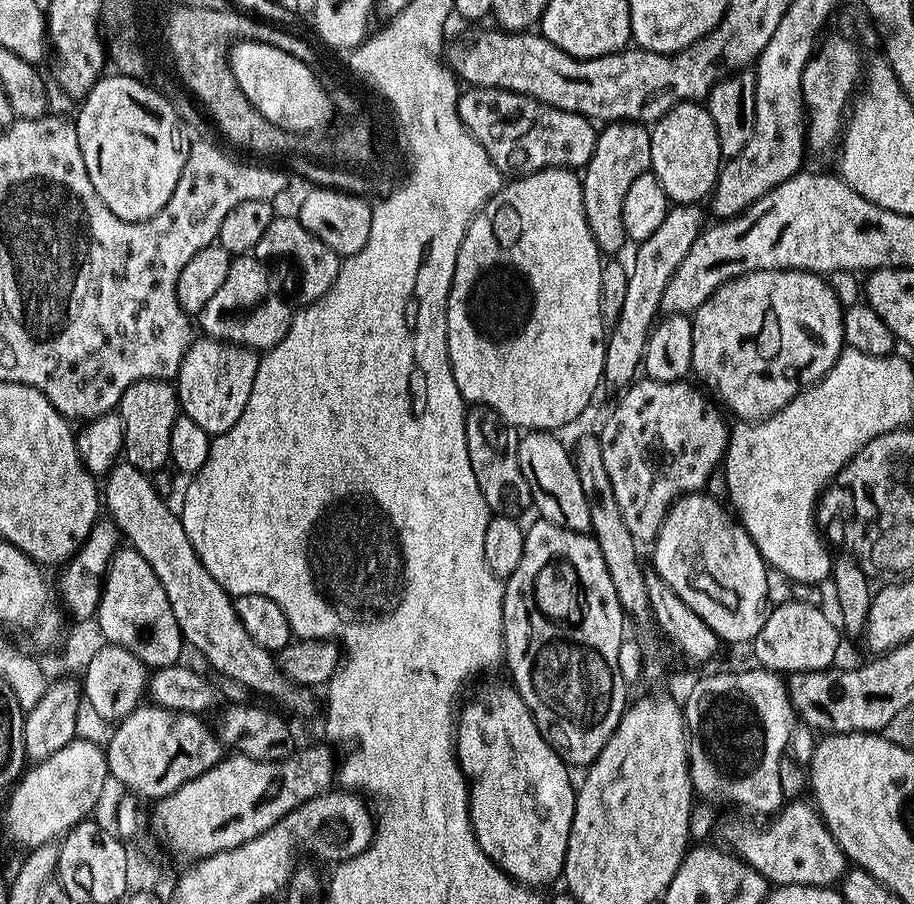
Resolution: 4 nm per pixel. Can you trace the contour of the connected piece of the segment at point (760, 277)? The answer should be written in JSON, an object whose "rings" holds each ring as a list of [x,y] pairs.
{"rings":[[[771,268],[769,272],[747,272],[745,276],[738,276],[735,280],[728,280],[726,283],[720,285],[720,289],[706,302],[702,302],[702,306],[692,316],[692,333],[694,334],[692,372],[694,376],[697,376],[695,379],[729,413],[732,411],[734,415],[740,416],[736,418],[744,422],[759,422],[764,417],[772,416],[778,410],[782,410],[798,393],[815,384],[817,380],[822,379],[834,366],[834,362],[839,358],[841,352],[844,351],[846,347],[844,343],[844,331],[842,330],[844,308],[842,307],[842,303],[840,304],[839,298],[836,297],[835,290],[824,280],[827,279],[815,272],[799,272],[798,270],[790,270],[789,268]]]}

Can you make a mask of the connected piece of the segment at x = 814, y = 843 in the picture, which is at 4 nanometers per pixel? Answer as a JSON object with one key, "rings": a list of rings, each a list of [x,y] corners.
{"rings":[[[807,799],[785,803],[779,812],[771,817],[768,829],[755,828],[732,820],[720,828],[720,836],[731,851],[745,860],[754,870],[758,870],[765,880],[773,885],[809,884],[825,887],[824,880],[824,843],[829,843],[828,827],[820,813]]]}

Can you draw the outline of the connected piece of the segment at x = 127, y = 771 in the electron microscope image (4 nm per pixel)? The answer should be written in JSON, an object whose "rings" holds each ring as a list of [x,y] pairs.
{"rings":[[[151,702],[141,703],[127,718],[119,721],[106,743],[108,754],[108,774],[113,781],[117,780],[124,788],[137,792],[140,796],[149,796],[152,802],[161,800],[163,796],[174,794],[178,786],[206,774],[206,770],[214,767],[225,755],[226,748],[219,735],[203,724],[201,717],[195,712],[179,712],[166,710]]]}

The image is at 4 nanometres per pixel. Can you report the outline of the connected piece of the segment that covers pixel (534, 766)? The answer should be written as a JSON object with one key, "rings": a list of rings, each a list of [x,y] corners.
{"rings":[[[505,682],[505,684],[488,684],[473,700],[468,700],[465,704],[463,701],[462,707],[458,712],[458,719],[454,724],[454,743],[456,745],[456,759],[460,761],[460,768],[464,772],[468,782],[468,816],[472,819],[472,829],[474,830],[476,841],[481,850],[484,851],[511,880],[516,880],[519,884],[525,886],[540,886],[536,884],[548,884],[551,880],[559,881],[564,870],[566,846],[570,838],[570,826],[572,825],[574,810],[576,809],[577,789],[574,787],[574,780],[572,784],[571,778],[568,777],[568,771],[570,771],[569,765],[560,757],[560,753],[555,752],[554,749],[545,742],[544,736],[538,730],[538,726],[526,706],[526,702],[518,695],[515,687],[508,682]]]}

